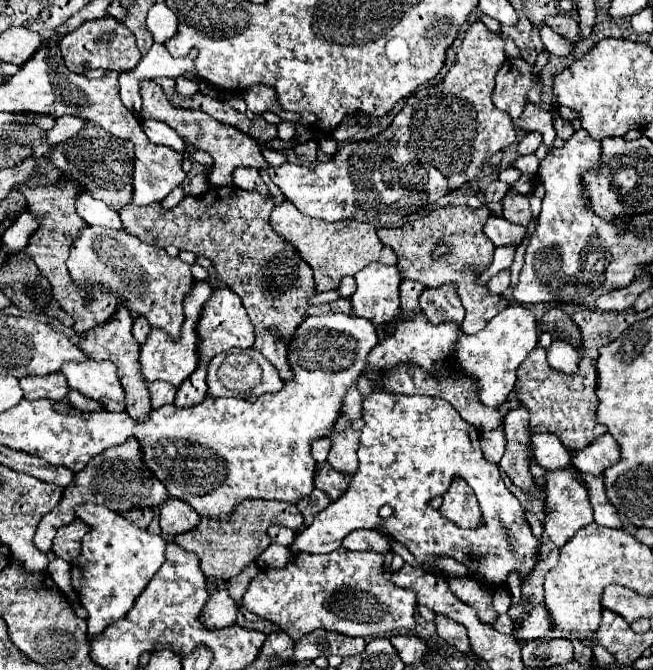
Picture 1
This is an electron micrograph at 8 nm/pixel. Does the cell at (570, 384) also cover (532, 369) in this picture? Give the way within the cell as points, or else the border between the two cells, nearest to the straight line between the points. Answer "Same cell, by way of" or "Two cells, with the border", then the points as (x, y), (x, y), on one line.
Same cell, by way of (542, 374)

